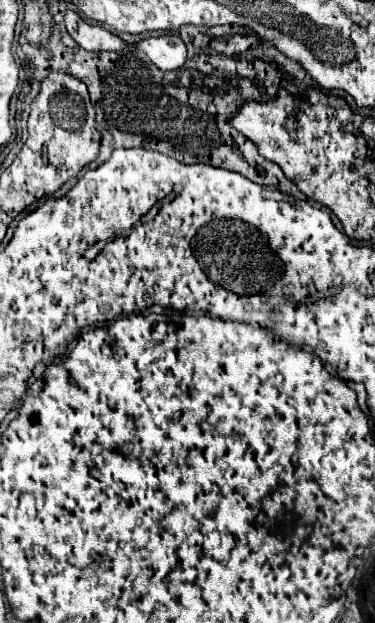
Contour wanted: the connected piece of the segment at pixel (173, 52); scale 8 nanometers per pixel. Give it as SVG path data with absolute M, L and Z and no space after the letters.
M169 33L149 37L133 45L135 51L143 51L148 59L161 71L174 71L182 67L187 59L187 48L183 39Z

